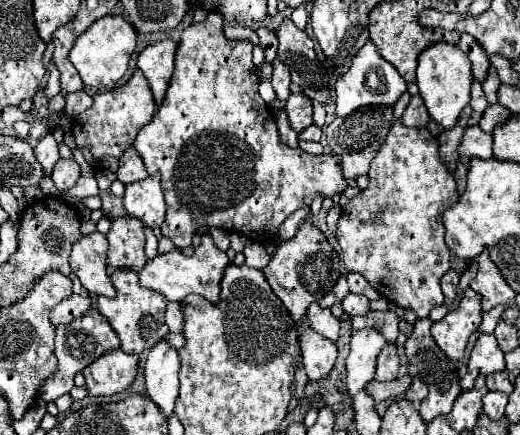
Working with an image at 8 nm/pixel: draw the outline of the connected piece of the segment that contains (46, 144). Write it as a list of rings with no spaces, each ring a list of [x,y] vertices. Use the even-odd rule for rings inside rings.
[[[51,133],[45,135],[45,137],[37,143],[37,147],[35,147],[35,155],[37,155],[37,161],[43,165],[43,169],[45,169],[47,173],[51,173],[53,165],[55,165],[57,159],[59,159],[57,141],[55,141],[55,137],[53,137]]]

